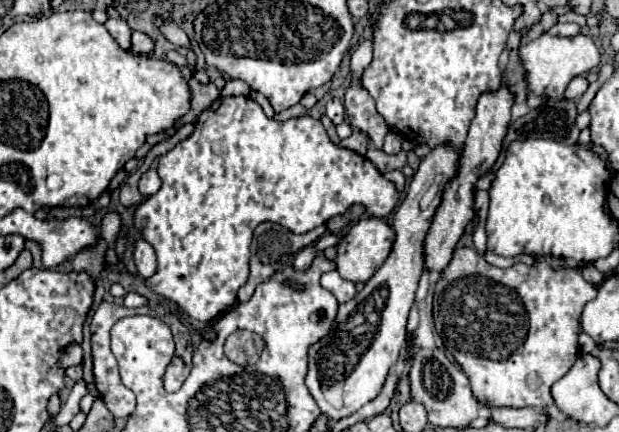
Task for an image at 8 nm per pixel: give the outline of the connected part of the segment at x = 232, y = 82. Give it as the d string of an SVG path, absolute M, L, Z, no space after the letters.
M229 79L225 89L221 91L221 95L243 95L243 97L249 97L251 95L251 87L245 83L245 81L237 81L237 79Z

